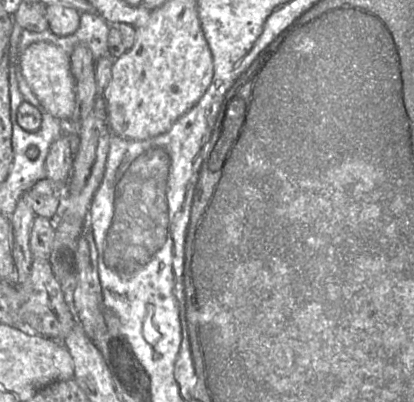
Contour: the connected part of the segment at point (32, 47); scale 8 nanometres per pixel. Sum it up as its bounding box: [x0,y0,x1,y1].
[18,41,78,121]

